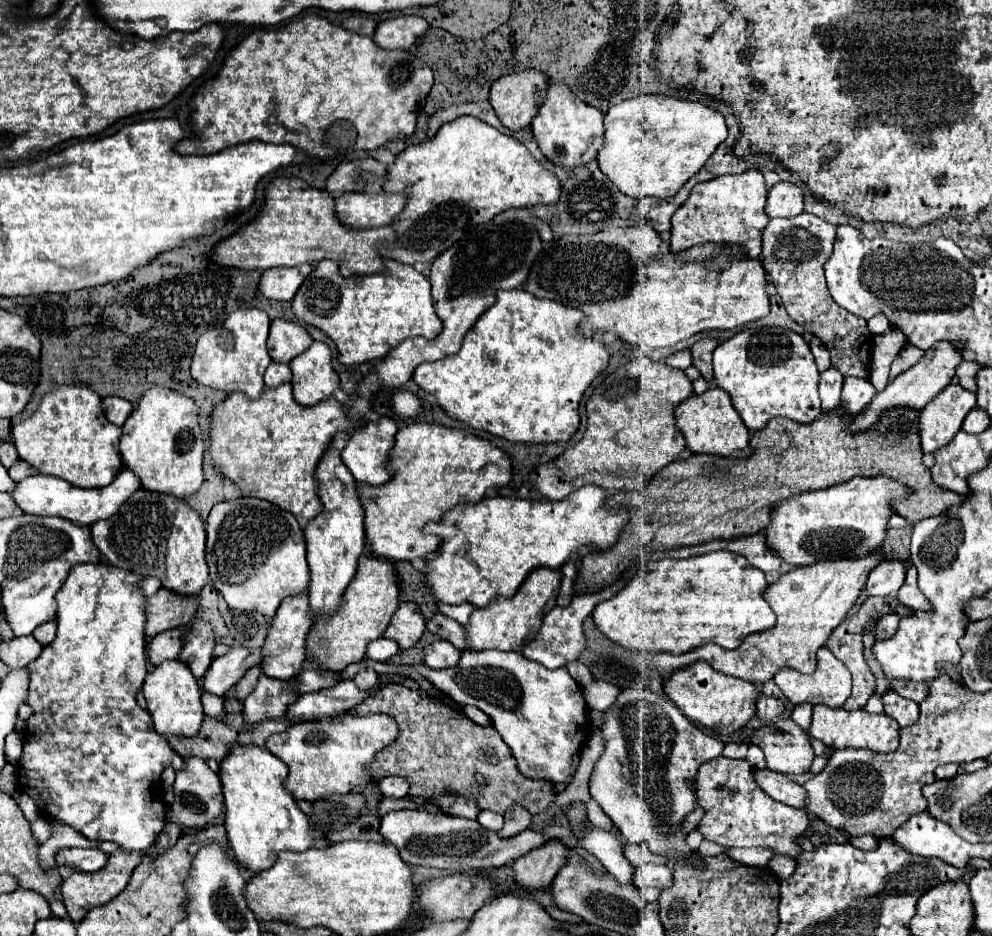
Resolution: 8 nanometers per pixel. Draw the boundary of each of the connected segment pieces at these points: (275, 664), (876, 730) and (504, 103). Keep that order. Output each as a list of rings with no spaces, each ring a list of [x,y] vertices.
[[[307,592],[299,596],[289,596],[281,602],[277,614],[273,616],[273,622],[269,626],[265,644],[263,644],[263,674],[279,680],[289,680],[299,674],[305,662],[305,638],[311,630],[311,614],[309,614],[309,602],[307,602]]]
[[[823,704],[813,706],[813,720],[807,734],[815,740],[821,740],[827,748],[867,748],[873,752],[895,752],[899,746],[899,726],[893,718],[885,714],[867,714],[865,710],[843,710],[829,708]]]
[[[529,72],[507,74],[493,82],[489,102],[509,130],[523,130],[537,116],[537,106],[547,96],[547,80],[537,82]]]

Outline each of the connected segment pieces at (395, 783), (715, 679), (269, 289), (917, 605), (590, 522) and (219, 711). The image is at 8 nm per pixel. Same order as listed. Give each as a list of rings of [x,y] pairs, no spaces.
[[[387,776],[379,782],[379,792],[383,798],[403,798],[409,792],[409,786],[405,778],[399,776]]]
[[[699,660],[687,668],[675,670],[665,680],[665,694],[673,700],[673,704],[691,720],[699,722],[701,726],[715,730],[723,736],[733,734],[735,730],[743,728],[745,722],[755,714],[755,702],[761,696],[761,690],[757,684],[721,674],[713,670],[707,662]]]
[[[311,264],[295,268],[271,268],[261,274],[259,292],[269,300],[293,300],[301,282],[311,274]]]
[[[915,566],[907,568],[907,578],[905,578],[905,584],[899,588],[897,598],[913,610],[931,610],[933,608],[931,602],[917,588],[917,570],[915,570]]]
[[[581,486],[565,500],[483,498],[477,504],[461,504],[443,520],[429,522],[423,532],[441,538],[439,556],[425,562],[425,582],[437,602],[469,602],[485,608],[495,596],[511,598],[533,568],[561,568],[583,546],[605,550],[615,544],[627,522],[627,510],[605,508],[607,492],[599,486]]]
[[[203,692],[203,710],[205,710],[205,716],[213,716],[213,718],[223,718],[223,702],[225,698],[219,698],[219,696],[211,696],[207,692]]]

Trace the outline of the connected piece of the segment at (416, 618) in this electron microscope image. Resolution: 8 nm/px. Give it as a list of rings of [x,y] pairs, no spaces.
[[[401,602],[383,636],[395,640],[401,650],[407,650],[419,642],[423,632],[425,632],[425,618],[419,606],[415,602]]]

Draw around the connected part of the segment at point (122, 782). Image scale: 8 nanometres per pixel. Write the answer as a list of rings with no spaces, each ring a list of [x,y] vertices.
[[[77,564],[71,568],[67,580],[57,592],[57,636],[55,640],[43,648],[37,660],[33,660],[27,670],[29,670],[29,692],[27,692],[27,704],[33,710],[33,716],[25,722],[25,740],[23,740],[23,754],[17,766],[19,772],[19,790],[29,794],[37,808],[43,810],[45,816],[71,826],[75,832],[89,840],[113,840],[125,850],[147,850],[153,846],[157,834],[165,826],[165,804],[163,804],[163,790],[161,790],[161,772],[165,766],[171,766],[175,770],[181,770],[185,766],[185,760],[169,746],[165,736],[159,736],[153,726],[149,712],[137,706],[135,694],[141,690],[143,680],[147,676],[147,656],[145,656],[145,596],[139,592],[137,582],[141,578],[133,576],[127,570],[119,570],[109,564]]]

